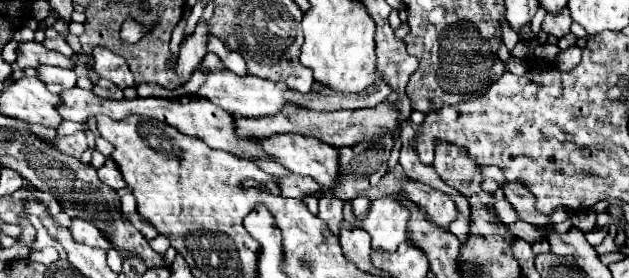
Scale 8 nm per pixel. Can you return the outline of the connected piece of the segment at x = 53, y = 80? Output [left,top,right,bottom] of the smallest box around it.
[38,66,76,94]

